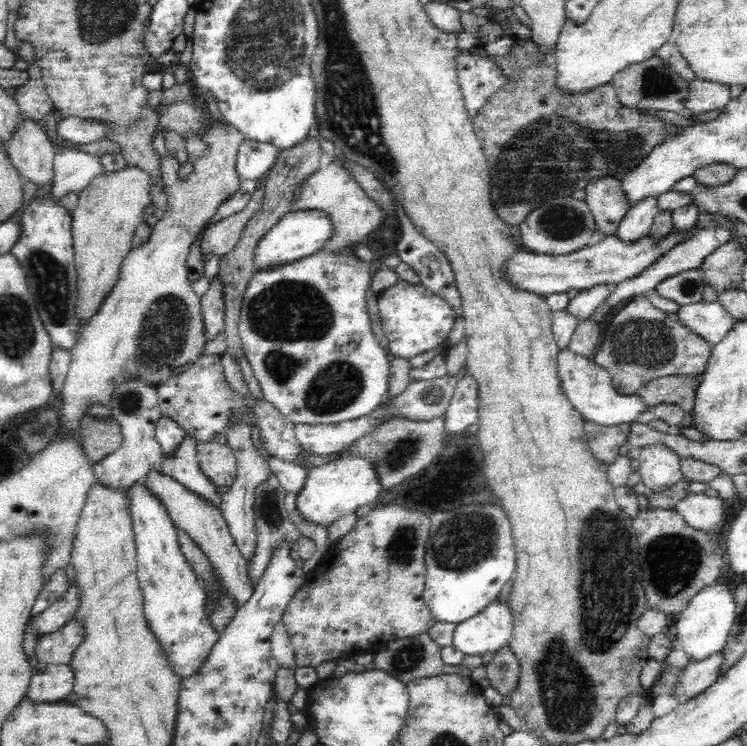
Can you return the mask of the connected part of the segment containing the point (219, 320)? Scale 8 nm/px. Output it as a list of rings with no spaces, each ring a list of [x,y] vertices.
[[[217,277],[210,286],[210,290],[201,296],[201,315],[206,332],[205,344],[212,342],[214,338],[224,330],[224,303],[222,287]]]

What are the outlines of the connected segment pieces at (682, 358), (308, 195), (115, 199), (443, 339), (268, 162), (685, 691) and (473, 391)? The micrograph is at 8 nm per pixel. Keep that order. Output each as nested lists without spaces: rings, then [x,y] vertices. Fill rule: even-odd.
[[[646,293],[634,295],[618,310],[602,337],[593,361],[609,372],[622,396],[636,394],[655,378],[702,375],[712,348],[698,334],[686,330],[676,313],[662,312],[648,302]]]
[[[328,164],[326,168],[316,170],[312,176],[307,177],[303,188],[299,189],[299,194],[296,196],[298,208],[294,210],[322,210],[330,215],[334,234],[323,245],[323,250],[328,253],[340,253],[338,250],[342,246],[351,245],[353,248],[356,242],[366,240],[368,234],[382,220],[381,208],[378,208],[378,205],[364,194],[363,189],[355,182],[355,178],[350,178],[346,171],[346,168],[342,168],[340,164]]]
[[[127,164],[117,171],[102,171],[91,181],[78,193],[76,208],[70,213],[78,281],[78,306],[75,310],[82,319],[81,330],[117,283],[124,258],[135,248],[134,232],[145,222],[146,208],[153,202],[150,173],[140,167]]]
[[[399,280],[377,295],[377,304],[382,329],[389,340],[389,355],[409,359],[434,348],[449,347],[447,342],[454,327],[456,311],[421,282],[410,284]]]
[[[244,138],[238,147],[235,171],[239,182],[256,180],[266,176],[277,160],[278,149],[270,143]]]
[[[722,651],[708,655],[705,660],[700,662],[689,662],[672,697],[683,703],[690,697],[701,693],[705,688],[708,688],[718,680],[723,668],[723,662]]]
[[[466,374],[457,382],[450,406],[444,416],[445,436],[459,436],[471,424],[477,422],[479,417],[477,390],[477,381],[473,376]]]

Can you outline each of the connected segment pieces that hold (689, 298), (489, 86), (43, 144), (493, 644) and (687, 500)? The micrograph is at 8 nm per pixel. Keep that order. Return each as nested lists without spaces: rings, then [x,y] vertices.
[[[694,267],[690,270],[678,271],[672,276],[668,275],[654,289],[660,296],[674,300],[682,306],[700,301],[706,283],[701,271],[698,267]]]
[[[460,54],[456,57],[458,64],[459,87],[463,93],[467,112],[474,120],[481,106],[487,103],[502,88],[501,68],[496,68],[492,60],[484,60],[474,54]]]
[[[22,118],[18,131],[12,138],[6,153],[19,176],[35,184],[38,190],[41,190],[44,186],[53,185],[54,148],[46,139],[46,134],[41,131],[39,122]]]
[[[498,600],[482,612],[456,625],[452,645],[463,656],[495,654],[507,646],[513,633],[513,616],[508,605]]]
[[[704,493],[687,495],[679,500],[673,509],[680,514],[692,529],[710,533],[724,518],[724,503],[718,497],[708,497]]]

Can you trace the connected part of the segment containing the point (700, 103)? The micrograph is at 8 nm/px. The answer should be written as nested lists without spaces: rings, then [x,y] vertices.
[[[694,79],[689,82],[688,96],[684,101],[693,114],[721,110],[731,100],[730,88],[722,84]]]

